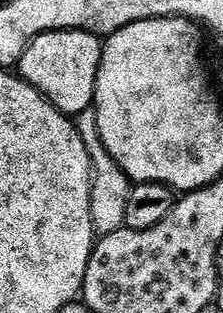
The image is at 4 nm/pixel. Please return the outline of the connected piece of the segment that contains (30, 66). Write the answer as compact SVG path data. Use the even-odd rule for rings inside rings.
M52 31L43 33L31 41L31 45L23 53L19 64L19 74L22 79L55 105L64 115L76 117L93 105L95 81L101 64L100 38L86 31Z

